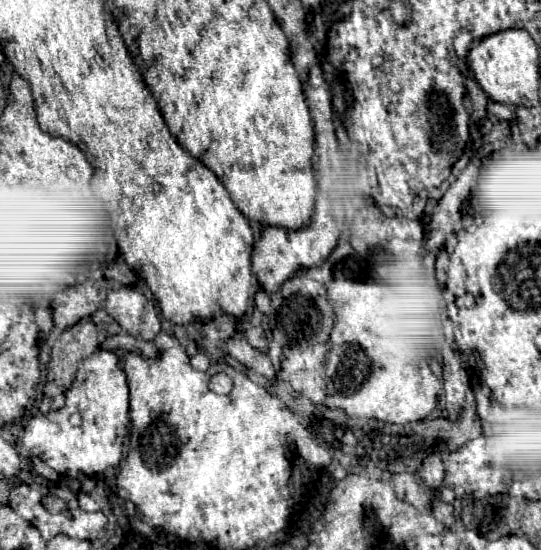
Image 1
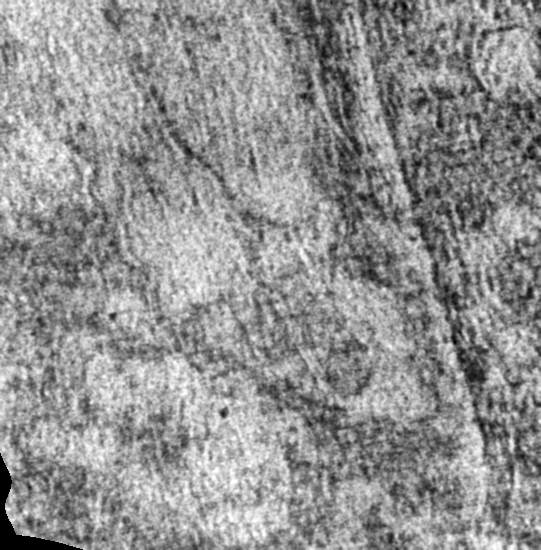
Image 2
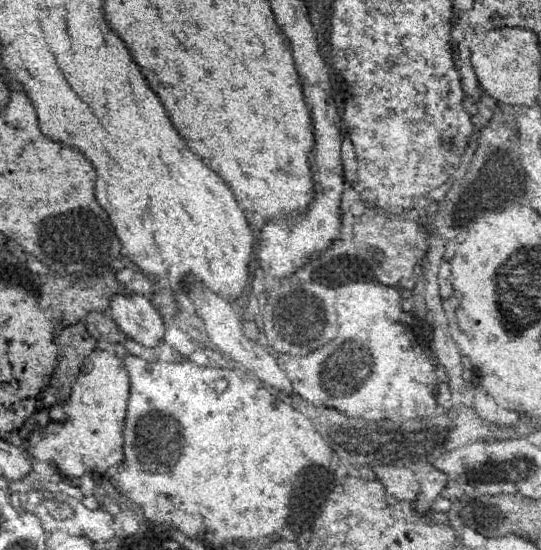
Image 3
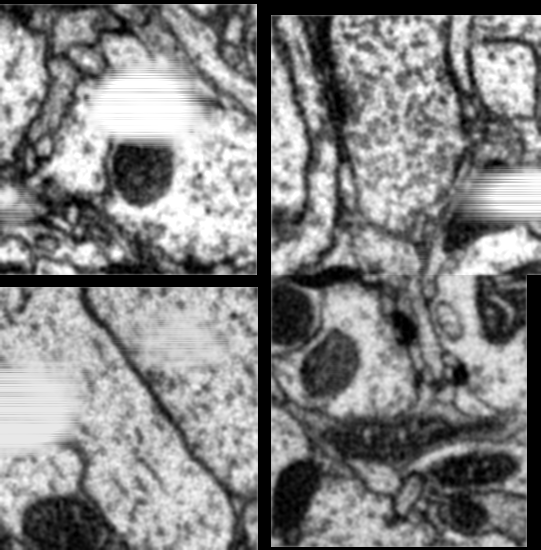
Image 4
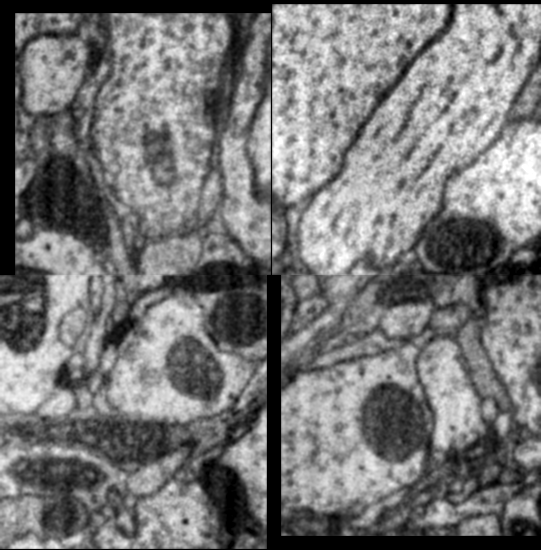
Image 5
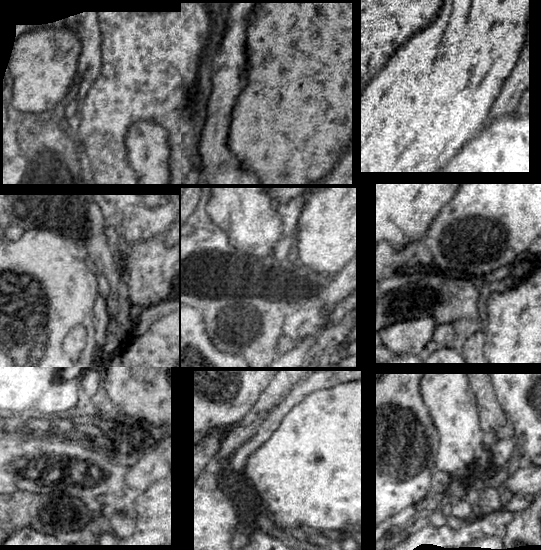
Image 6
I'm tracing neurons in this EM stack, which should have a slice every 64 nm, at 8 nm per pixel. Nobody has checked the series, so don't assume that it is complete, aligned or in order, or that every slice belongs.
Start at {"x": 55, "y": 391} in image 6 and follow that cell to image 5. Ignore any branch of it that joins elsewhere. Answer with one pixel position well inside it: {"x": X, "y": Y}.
{"x": 61, "y": 403}

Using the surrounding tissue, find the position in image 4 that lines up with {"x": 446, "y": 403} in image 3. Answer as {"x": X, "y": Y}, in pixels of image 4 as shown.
{"x": 431, "y": 399}

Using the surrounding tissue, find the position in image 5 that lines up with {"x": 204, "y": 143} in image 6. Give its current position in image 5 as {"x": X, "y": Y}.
{"x": 228, "y": 154}

